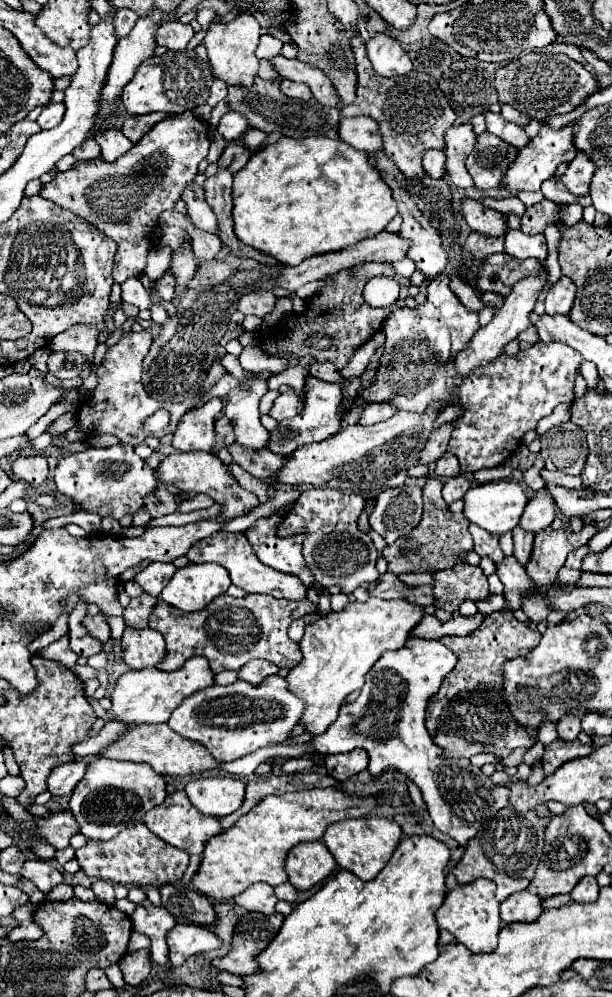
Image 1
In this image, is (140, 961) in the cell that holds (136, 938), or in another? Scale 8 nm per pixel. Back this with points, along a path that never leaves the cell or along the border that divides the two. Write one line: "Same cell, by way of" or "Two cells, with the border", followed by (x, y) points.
Two cells, with the border (127, 953), (131, 953), (131, 951), (139, 951), (139, 949), (150, 949)

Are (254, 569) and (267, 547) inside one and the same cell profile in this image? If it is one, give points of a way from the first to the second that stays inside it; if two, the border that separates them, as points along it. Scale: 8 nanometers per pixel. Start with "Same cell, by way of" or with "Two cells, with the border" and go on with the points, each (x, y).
Two cells, with the border (244, 533), (253, 548), (254, 554), (261, 563), (272, 567), (274, 570), (294, 575), (307, 587), (310, 587)

